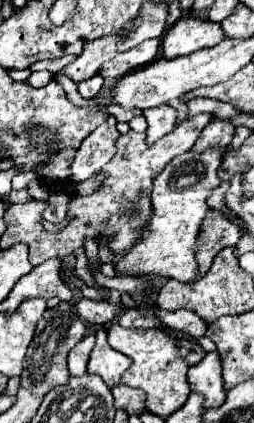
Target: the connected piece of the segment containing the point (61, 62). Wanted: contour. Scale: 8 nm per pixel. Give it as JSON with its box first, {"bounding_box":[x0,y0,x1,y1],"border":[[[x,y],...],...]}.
{"bounding_box":[30,55,72,73],"border":[[[68,55],[68,57],[60,57],[60,59],[48,59],[48,61],[38,61],[38,63],[34,63],[32,67],[30,67],[30,71],[40,71],[40,69],[46,69],[46,71],[50,71],[50,73],[58,73],[66,63],[70,63],[72,61],[72,55]]]}

